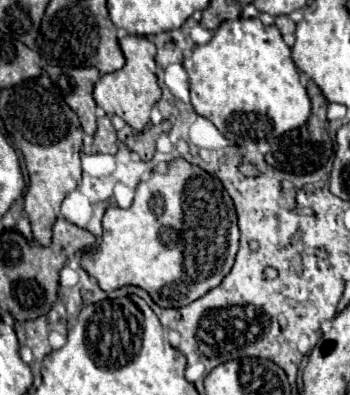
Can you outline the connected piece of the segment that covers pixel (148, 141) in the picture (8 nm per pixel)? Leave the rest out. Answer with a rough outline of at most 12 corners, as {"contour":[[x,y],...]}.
{"contour":[[168,122],[150,126],[134,138],[132,150],[144,162],[152,160],[156,140]]}

